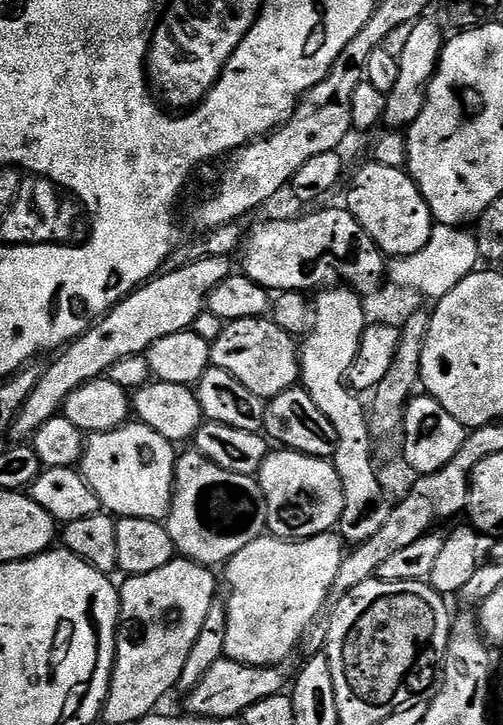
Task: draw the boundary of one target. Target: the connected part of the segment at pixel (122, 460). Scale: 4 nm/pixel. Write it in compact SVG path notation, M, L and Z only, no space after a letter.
M139 422L123 424L109 432L93 432L87 437L78 471L98 494L101 509L113 517L129 516L167 521L172 511L176 483L176 458L173 441L162 438L150 426Z

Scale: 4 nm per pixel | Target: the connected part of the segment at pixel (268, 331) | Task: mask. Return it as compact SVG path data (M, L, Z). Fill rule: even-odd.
M270 318L258 320L230 320L223 325L221 334L210 344L211 367L226 370L246 390L271 398L282 394L287 388L297 387L300 379L300 354L293 333L282 330Z

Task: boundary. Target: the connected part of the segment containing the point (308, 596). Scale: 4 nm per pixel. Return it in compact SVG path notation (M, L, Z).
M324 532L320 536L311 536L308 540L279 540L277 536L265 534L259 536L254 542L250 542L250 546L246 546L246 550L238 550L238 554L234 554L234 558L229 560L226 565L228 571L228 596L226 595L226 603L228 605L228 625L226 626L226 646L224 647L224 655L229 660L236 660L239 664L249 664L255 668L271 668L273 666L283 665L283 660L288 660L292 656L292 651L297 647L301 647L303 638L308 632L310 625L315 624L320 612L326 608L328 604L328 591L334 586L334 578L338 578L338 570L342 566L346 555L346 545L339 535L332 532Z

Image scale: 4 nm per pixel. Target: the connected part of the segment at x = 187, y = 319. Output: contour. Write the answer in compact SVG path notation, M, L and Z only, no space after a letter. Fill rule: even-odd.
M202 256L200 261L194 261L173 273L161 271L148 283L135 288L129 296L112 305L87 332L71 341L48 369L45 367L41 371L39 382L16 417L14 432L24 438L31 437L40 429L42 422L63 409L64 400L78 386L101 379L108 373L110 366L114 366L114 362L122 362L122 358L147 353L151 344L158 342L158 338L189 331L200 312L205 311L214 286L233 275L231 262L227 256Z

